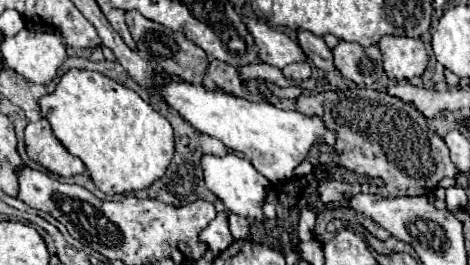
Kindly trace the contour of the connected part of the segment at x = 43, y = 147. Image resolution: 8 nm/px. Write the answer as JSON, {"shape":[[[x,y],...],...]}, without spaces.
{"shape":[[[46,119],[26,125],[26,153],[32,161],[60,177],[72,177],[86,171],[84,163],[70,155],[66,147],[54,137]]]}

